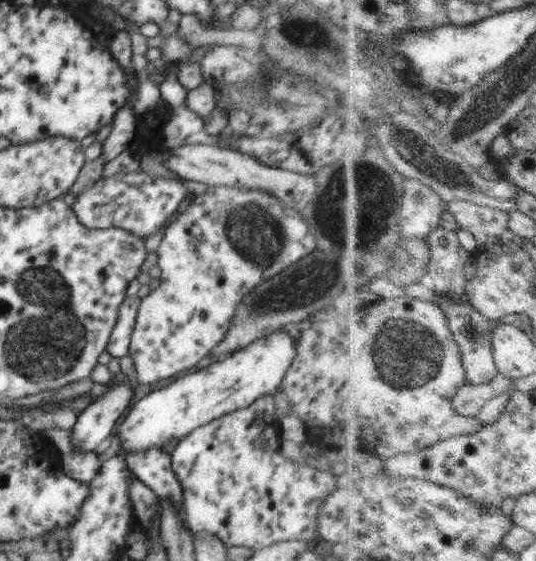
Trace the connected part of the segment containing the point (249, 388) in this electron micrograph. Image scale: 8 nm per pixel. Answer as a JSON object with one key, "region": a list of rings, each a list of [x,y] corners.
{"region":[[[285,330],[257,338],[253,343],[223,358],[203,363],[192,371],[153,388],[129,411],[119,428],[123,455],[150,447],[163,447],[170,439],[187,437],[191,431],[230,414],[249,407],[255,400],[273,396],[280,389],[282,379],[295,359],[292,333]]]}

